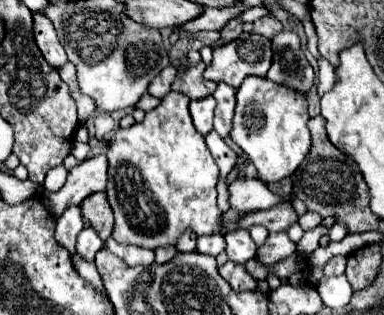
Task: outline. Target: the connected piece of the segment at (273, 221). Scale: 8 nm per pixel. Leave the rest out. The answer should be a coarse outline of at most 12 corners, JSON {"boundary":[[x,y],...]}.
{"boundary":[[292,204],[240,216],[240,228],[254,224],[270,232],[288,230],[298,220]]}

